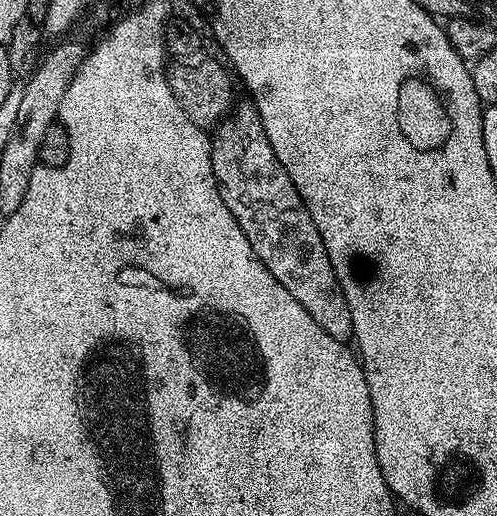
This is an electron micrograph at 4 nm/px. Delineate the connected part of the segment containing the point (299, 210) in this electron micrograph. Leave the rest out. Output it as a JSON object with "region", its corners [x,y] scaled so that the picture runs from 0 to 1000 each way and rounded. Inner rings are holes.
{"region":[[[503,200],[475,202],[465,217],[439,242],[431,244],[429,264],[425,266],[425,306],[429,308],[433,360],[441,366],[445,386],[453,386],[453,401],[461,401],[469,424],[477,424],[485,448],[493,448],[493,463],[501,463],[501,479],[509,479],[509,486],[517,486],[517,502],[525,502],[525,510],[533,510],[533,517],[549,533],[549,541],[557,541],[557,548],[565,548],[565,556],[573,556],[573,564],[581,564],[581,572],[590,572],[590,579],[598,579],[598,587],[606,587],[606,595],[614,595],[614,603],[622,603],[622,610],[630,610],[638,634],[648,634],[660,649],[670,649],[670,657],[692,665],[704,663],[710,653],[710,618],[702,610],[702,587],[694,579],[690,558],[682,554],[678,533],[670,525],[670,510],[662,510],[654,471],[622,417],[618,395],[606,386],[606,378],[598,378],[598,362],[590,362],[590,347],[581,347],[573,324],[565,324],[565,316],[557,316],[557,300],[549,300],[549,285],[541,285],[533,246],[525,246],[525,223],[515,215],[511,203]]]}

